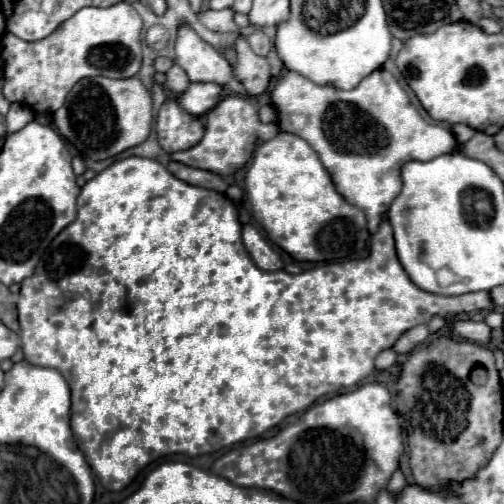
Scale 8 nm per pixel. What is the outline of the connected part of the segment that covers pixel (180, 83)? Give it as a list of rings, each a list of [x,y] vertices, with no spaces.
[[[174,64],[172,68],[170,68],[170,72],[166,72],[166,84],[164,84],[168,90],[172,90],[174,94],[182,94],[188,86],[190,86],[190,80],[188,80],[188,76],[186,76],[186,72],[178,66],[178,64]]]

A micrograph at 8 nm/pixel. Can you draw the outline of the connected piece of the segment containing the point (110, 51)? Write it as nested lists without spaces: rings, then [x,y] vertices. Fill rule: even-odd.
[[[128,2],[108,8],[82,8],[44,40],[26,42],[6,32],[2,38],[4,96],[30,106],[36,114],[54,114],[72,86],[88,76],[130,78],[142,64],[142,18]]]

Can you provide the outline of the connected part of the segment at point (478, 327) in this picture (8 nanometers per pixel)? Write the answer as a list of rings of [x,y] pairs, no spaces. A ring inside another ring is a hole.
[[[458,320],[452,324],[452,336],[460,336],[470,342],[488,344],[490,342],[490,328],[486,322],[474,322],[474,320]]]

